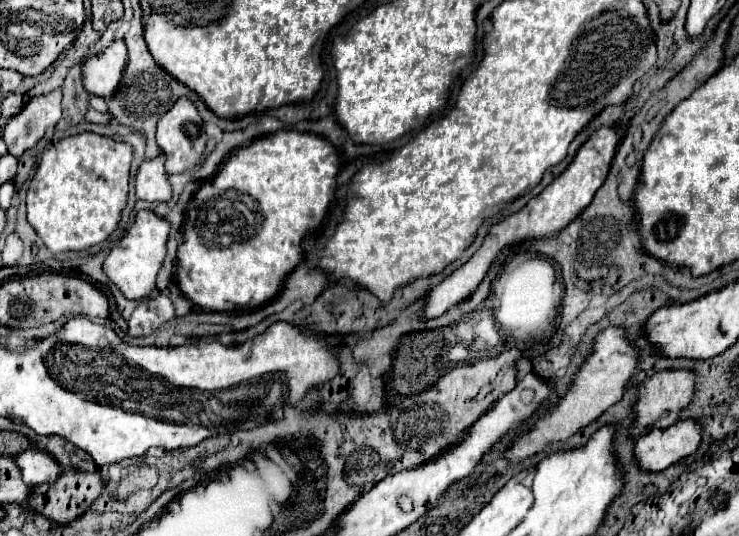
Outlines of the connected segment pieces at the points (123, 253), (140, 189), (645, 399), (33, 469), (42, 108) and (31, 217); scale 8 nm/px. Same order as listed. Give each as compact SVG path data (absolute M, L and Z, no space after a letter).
M139 210L133 226L127 230L123 240L111 250L103 264L103 270L111 278L111 282L115 282L121 288L125 298L143 300L155 290L157 274L161 270L161 262L165 260L169 232L171 224L165 218L157 216L153 210Z
M159 154L153 160L145 160L137 174L137 198L147 202L169 202L173 198L173 188L165 170L165 156Z
M663 370L653 374L643 386L641 386L641 396L637 402L637 424L633 434L641 436L643 430L655 430L655 428L669 428L679 420L681 410L685 410L693 396L695 396L695 378L697 374L691 370Z
M27 450L15 458L17 466L21 468L23 482L31 488L39 484L53 484L61 476L59 464L49 456L39 450Z
M61 90L31 98L25 108L7 122L3 130L3 140L9 146L9 154L19 158L25 150L33 148L45 136L47 128L55 128L59 120Z
M83 132L43 152L27 190L27 220L53 254L81 252L111 236L127 206L133 146Z

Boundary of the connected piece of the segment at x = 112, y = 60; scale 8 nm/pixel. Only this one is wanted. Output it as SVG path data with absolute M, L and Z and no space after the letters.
M115 40L105 52L93 56L83 64L83 82L89 94L105 100L113 98L127 66L127 46L123 40Z

